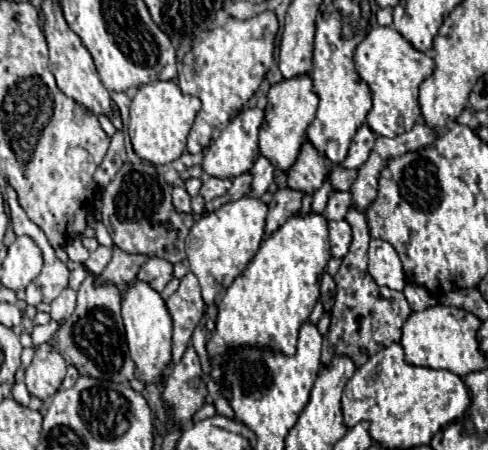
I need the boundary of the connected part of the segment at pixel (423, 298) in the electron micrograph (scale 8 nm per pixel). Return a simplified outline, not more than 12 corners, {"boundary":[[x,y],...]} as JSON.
{"boundary":[[406,284],[402,294],[412,310],[436,304],[424,286]]}

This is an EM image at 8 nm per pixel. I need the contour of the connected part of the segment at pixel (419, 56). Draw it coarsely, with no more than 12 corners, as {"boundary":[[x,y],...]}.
{"boundary":[[378,26],[354,66],[372,92],[366,116],[388,138],[420,118],[430,54]]}

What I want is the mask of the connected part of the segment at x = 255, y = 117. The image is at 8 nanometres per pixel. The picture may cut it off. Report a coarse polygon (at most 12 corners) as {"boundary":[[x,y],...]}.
{"boundary":[[242,110],[204,152],[214,178],[246,174],[258,158],[264,110]]}

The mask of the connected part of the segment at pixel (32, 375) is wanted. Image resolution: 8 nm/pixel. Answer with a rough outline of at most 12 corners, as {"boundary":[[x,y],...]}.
{"boundary":[[52,344],[34,348],[26,368],[32,396],[48,400],[66,376]]}

